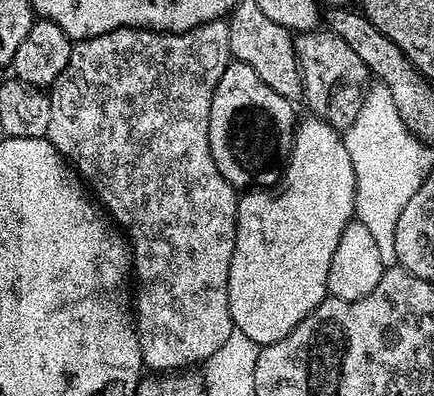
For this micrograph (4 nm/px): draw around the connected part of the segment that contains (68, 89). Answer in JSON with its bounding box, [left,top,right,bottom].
[46,20,240,372]

